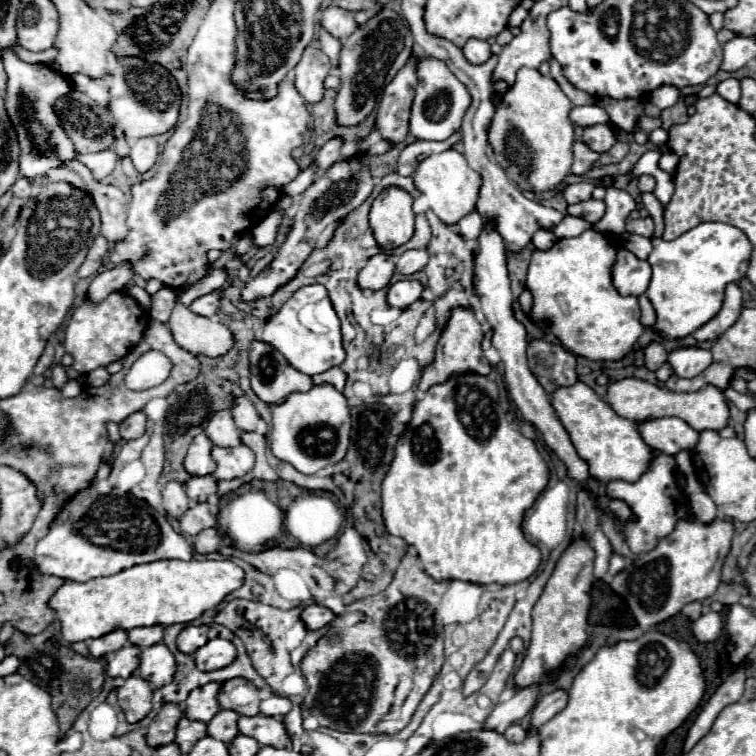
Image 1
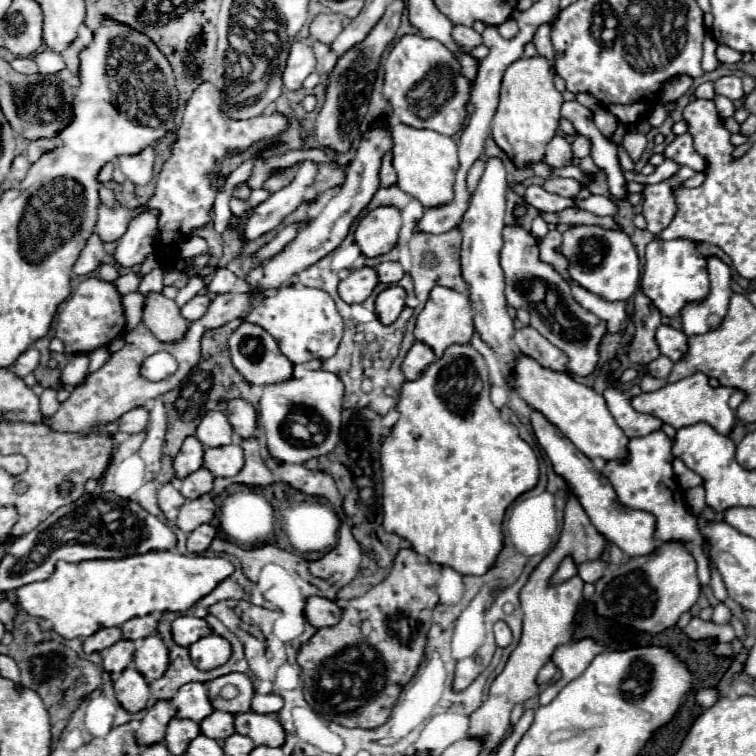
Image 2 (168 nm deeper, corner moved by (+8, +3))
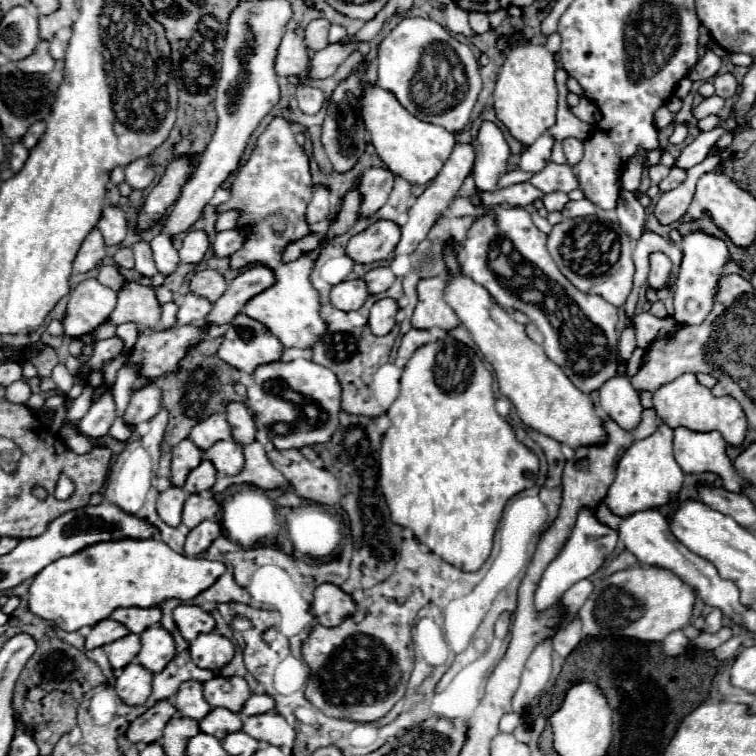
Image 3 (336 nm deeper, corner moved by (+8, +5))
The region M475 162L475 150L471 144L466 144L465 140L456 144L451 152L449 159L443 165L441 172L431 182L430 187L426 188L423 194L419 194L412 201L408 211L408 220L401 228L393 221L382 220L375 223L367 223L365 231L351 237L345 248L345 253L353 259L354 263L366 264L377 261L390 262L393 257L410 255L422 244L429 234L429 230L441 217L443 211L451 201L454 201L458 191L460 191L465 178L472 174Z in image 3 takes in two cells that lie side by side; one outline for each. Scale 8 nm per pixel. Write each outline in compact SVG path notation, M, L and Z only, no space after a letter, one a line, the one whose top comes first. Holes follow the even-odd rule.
M465 140L456 144L455 148L451 152L449 159L443 165L441 172L437 174L437 177L431 182L430 187L426 188L423 194L419 194L412 201L412 204L408 211L408 220L403 226L401 226L401 238L393 256L399 257L401 255L410 255L415 252L416 248L422 244L422 241L426 239L426 235L429 234L429 230L436 223L437 219L441 217L443 211L451 201L454 201L458 191L460 191L465 178L472 174L472 169L475 162L475 150L471 144L466 144Z
M393 221L367 223L365 231L351 237L345 253L358 264L390 262L400 238L400 227Z

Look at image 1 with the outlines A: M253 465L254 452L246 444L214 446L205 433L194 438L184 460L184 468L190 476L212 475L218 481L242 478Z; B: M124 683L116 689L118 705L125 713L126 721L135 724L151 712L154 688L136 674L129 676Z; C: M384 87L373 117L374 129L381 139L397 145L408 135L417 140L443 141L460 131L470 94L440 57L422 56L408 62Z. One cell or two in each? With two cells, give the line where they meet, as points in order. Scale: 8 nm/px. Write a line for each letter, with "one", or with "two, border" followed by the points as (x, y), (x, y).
A: two, border (213, 445), (211, 456), (216, 463), (216, 468), (212, 474)
B: one
C: two, border (413, 61), (413, 70), (416, 73), (417, 80), (409, 108), (408, 132), (410, 134)

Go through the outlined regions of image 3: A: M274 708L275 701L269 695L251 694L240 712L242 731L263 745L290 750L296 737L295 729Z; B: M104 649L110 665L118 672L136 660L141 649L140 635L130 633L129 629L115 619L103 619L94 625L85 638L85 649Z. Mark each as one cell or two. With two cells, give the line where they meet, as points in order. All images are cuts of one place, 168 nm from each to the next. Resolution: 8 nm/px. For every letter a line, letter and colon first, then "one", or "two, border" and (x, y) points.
A: two, border (273, 710), (257, 714), (242, 716)
B: two, border (129, 633), (115, 640), (102, 647)

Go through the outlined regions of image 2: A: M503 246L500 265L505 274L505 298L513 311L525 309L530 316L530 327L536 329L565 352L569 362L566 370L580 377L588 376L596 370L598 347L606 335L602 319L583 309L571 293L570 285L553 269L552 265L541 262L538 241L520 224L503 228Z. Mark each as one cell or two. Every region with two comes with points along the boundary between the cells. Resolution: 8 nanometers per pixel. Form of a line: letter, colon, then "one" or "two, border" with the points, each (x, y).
A: one

